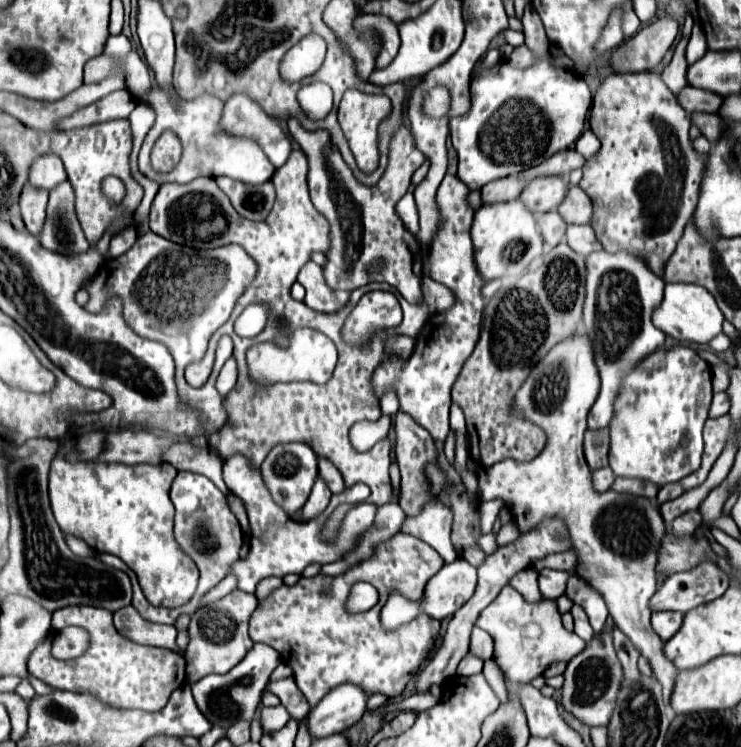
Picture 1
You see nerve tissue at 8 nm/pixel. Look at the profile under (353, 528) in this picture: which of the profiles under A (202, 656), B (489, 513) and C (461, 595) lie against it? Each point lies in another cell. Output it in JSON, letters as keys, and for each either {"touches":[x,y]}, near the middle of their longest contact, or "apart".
{"A":{"touches":[245,591]},"B":"apart","C":"apart"}

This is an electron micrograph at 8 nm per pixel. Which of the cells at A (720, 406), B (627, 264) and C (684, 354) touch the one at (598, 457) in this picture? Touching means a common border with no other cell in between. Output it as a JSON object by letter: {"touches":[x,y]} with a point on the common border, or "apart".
{"A":"apart","B":{"touches":[597,430]},"C":{"touches":[608,446]}}

